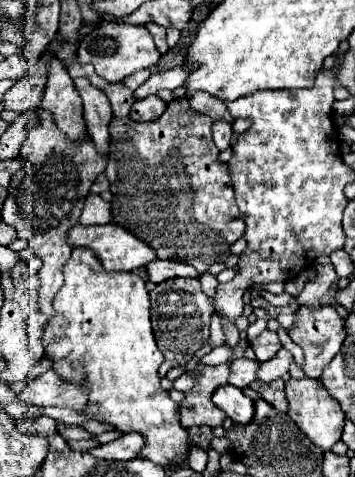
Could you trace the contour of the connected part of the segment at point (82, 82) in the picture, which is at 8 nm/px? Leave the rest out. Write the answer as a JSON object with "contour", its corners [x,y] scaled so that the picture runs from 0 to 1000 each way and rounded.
{"contour":[[[242,164],[208,168],[214,189],[237,214],[237,252],[248,264],[248,281],[259,298],[270,302],[270,314],[282,323],[304,323],[310,310],[310,277],[304,260],[315,252],[315,226],[293,193],[265,184]]]}

